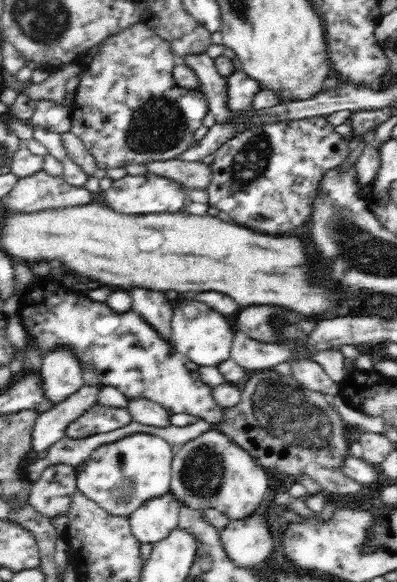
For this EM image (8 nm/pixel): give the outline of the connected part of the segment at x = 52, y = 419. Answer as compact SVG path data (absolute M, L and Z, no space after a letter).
M104 384L98 386L82 385L76 392L68 395L62 402L56 403L55 407L39 414L36 426L32 431L32 450L37 453L46 450L60 438L66 437L66 428L76 418L79 418L85 411L88 411L93 404L98 402L98 392Z

